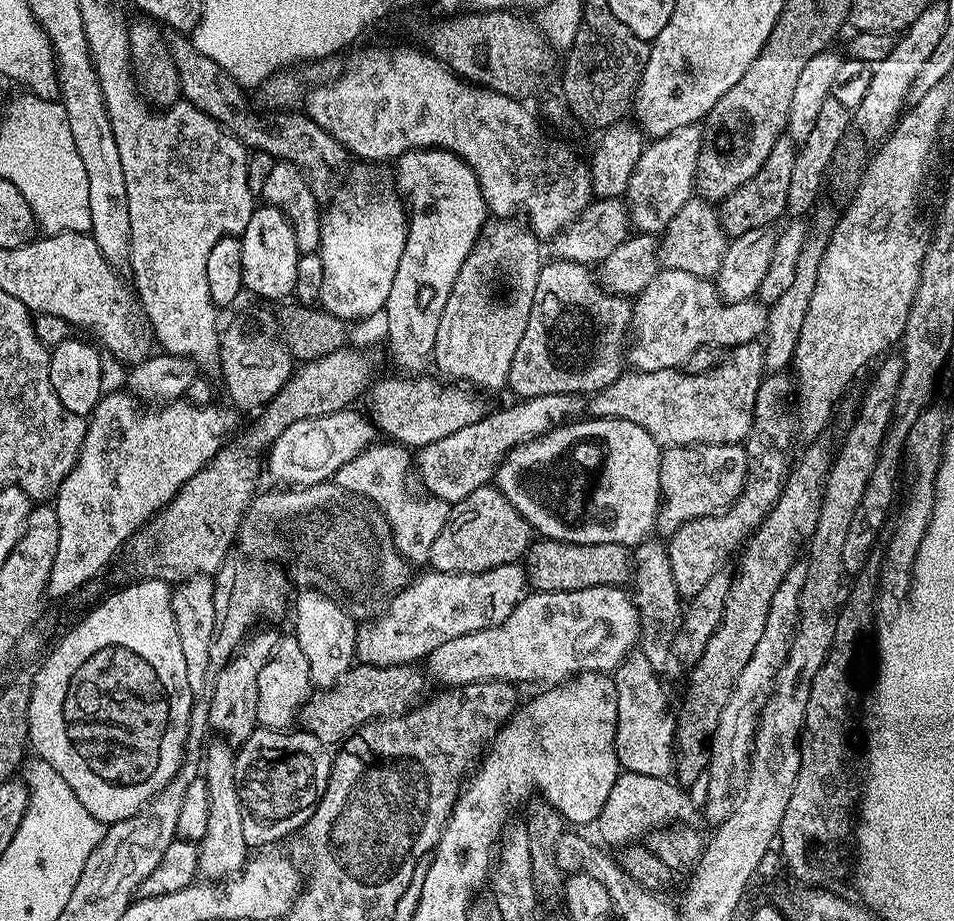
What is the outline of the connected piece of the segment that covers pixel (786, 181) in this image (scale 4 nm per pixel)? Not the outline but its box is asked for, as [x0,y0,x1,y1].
[719,134,797,238]

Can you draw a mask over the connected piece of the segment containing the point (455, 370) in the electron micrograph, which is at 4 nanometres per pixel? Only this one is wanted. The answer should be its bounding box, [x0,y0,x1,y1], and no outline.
[432,218,542,390]

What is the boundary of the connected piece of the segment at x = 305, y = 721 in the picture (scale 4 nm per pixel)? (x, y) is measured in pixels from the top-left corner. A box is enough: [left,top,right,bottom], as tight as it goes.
[298,663,426,746]

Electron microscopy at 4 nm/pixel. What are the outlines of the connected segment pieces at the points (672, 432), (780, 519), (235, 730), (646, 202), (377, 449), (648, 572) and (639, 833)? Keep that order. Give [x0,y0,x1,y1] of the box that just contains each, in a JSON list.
[[587,339,766,448],[674,438,834,786],[206,632,277,746],[626,124,705,233],[335,443,450,565],[634,538,682,670],[596,771,694,848]]

